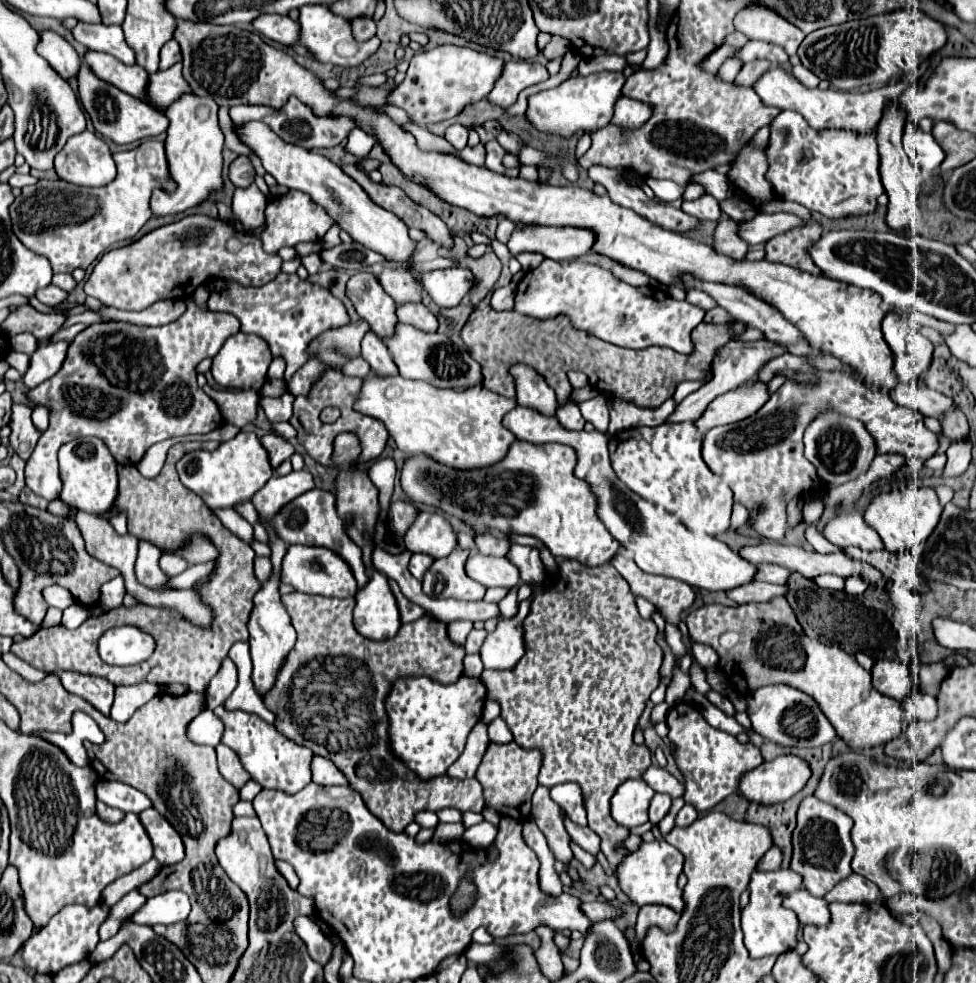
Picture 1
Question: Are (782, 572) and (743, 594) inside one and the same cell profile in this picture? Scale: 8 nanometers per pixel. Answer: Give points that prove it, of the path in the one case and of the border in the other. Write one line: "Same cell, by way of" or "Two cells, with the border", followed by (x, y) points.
Two cells, with the border (755, 580), (786, 587)

